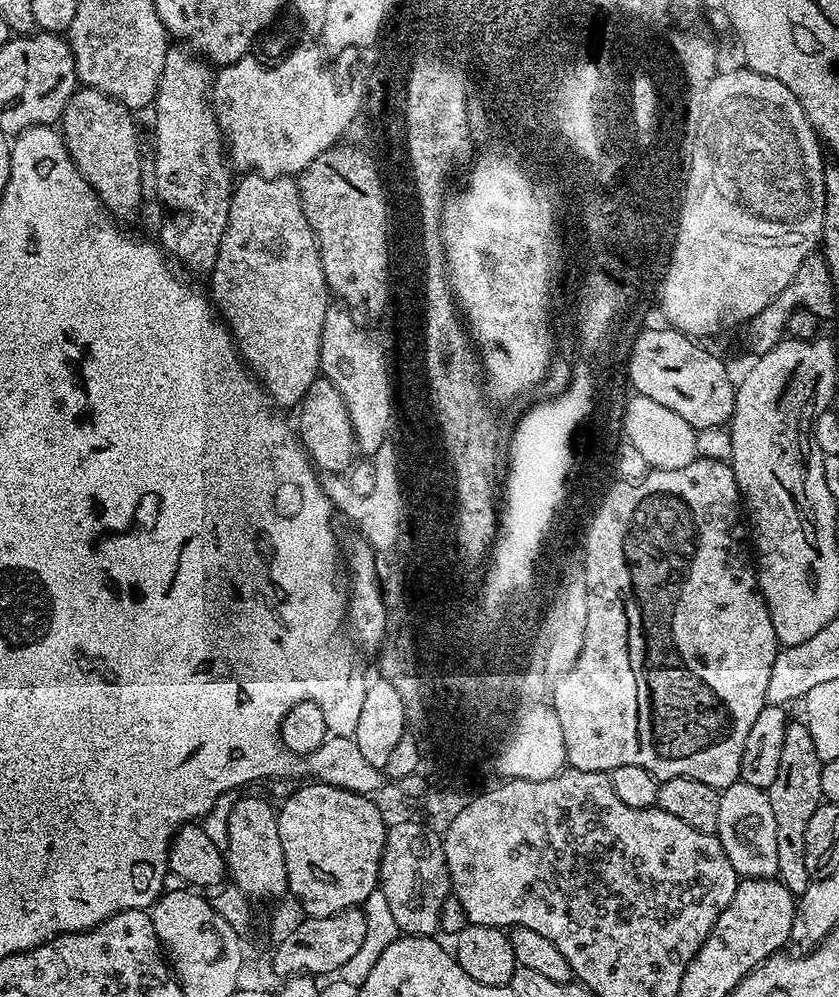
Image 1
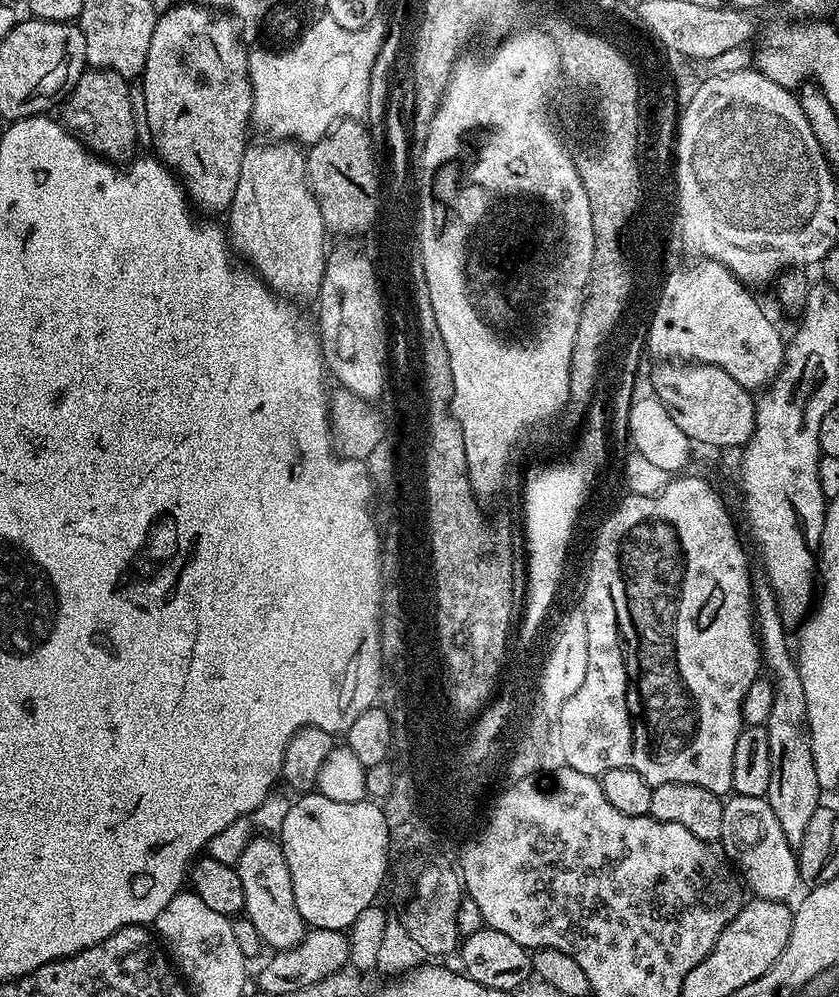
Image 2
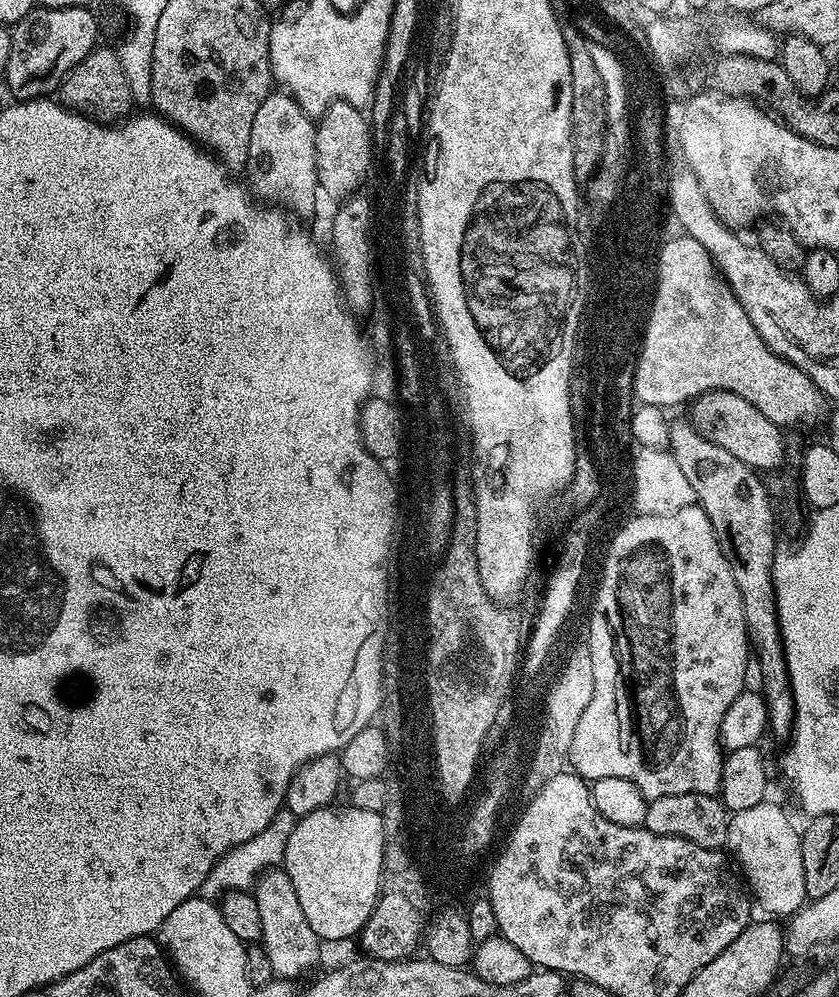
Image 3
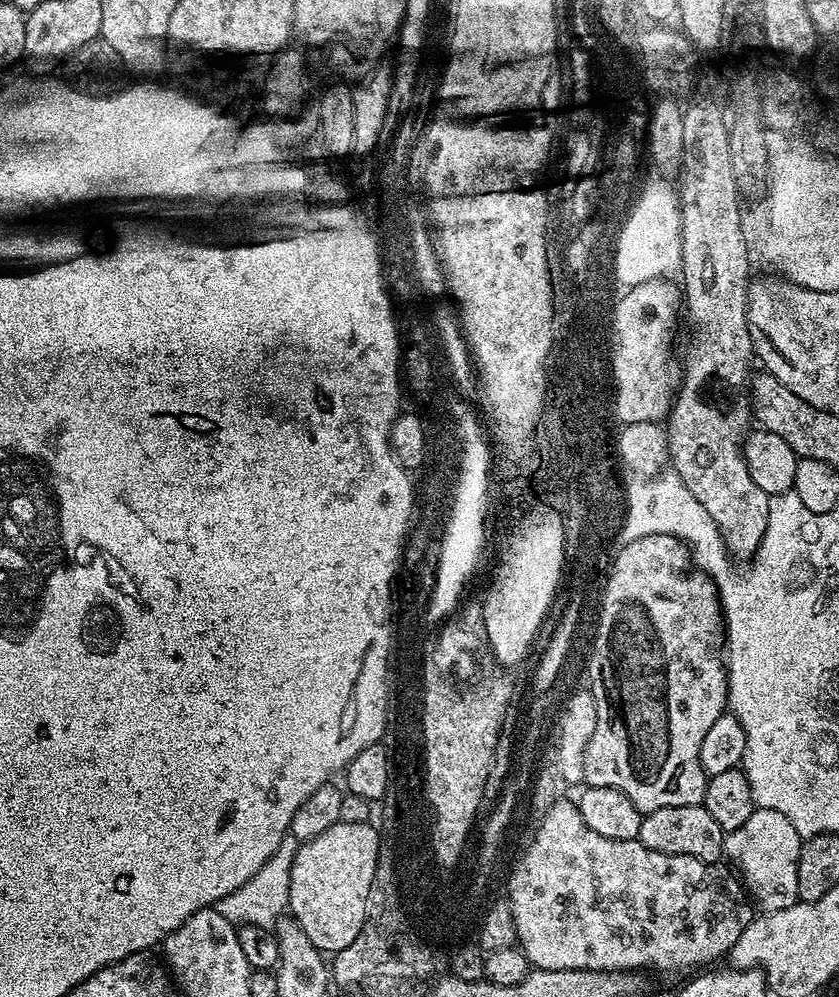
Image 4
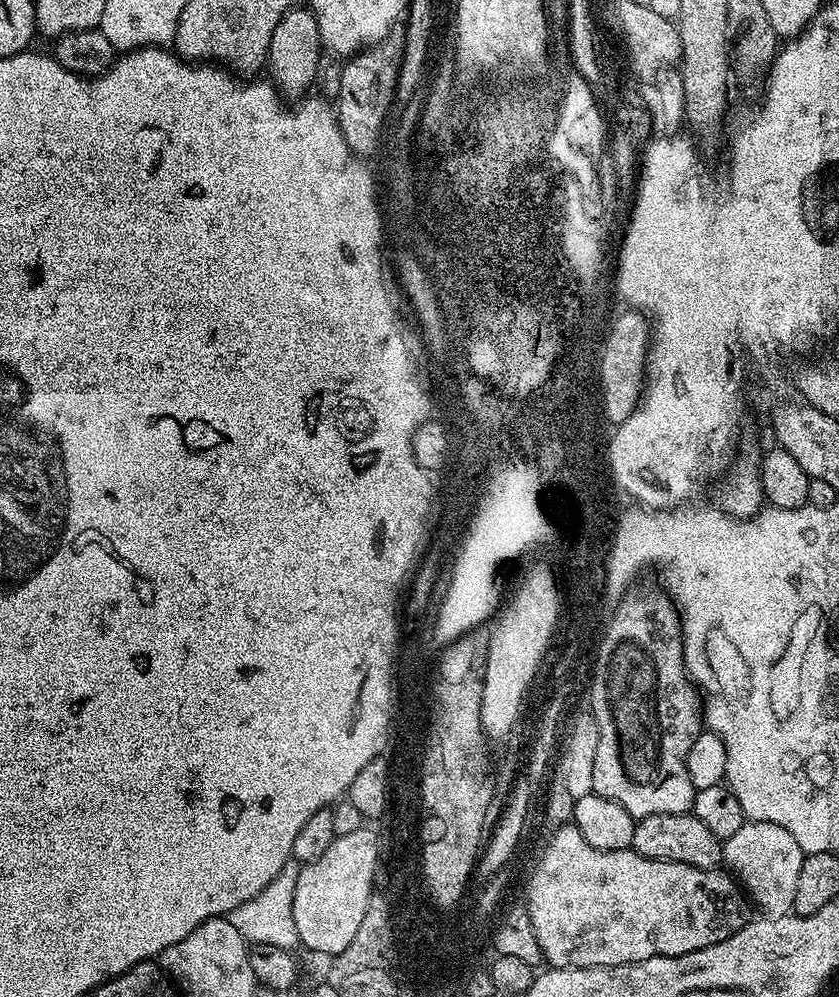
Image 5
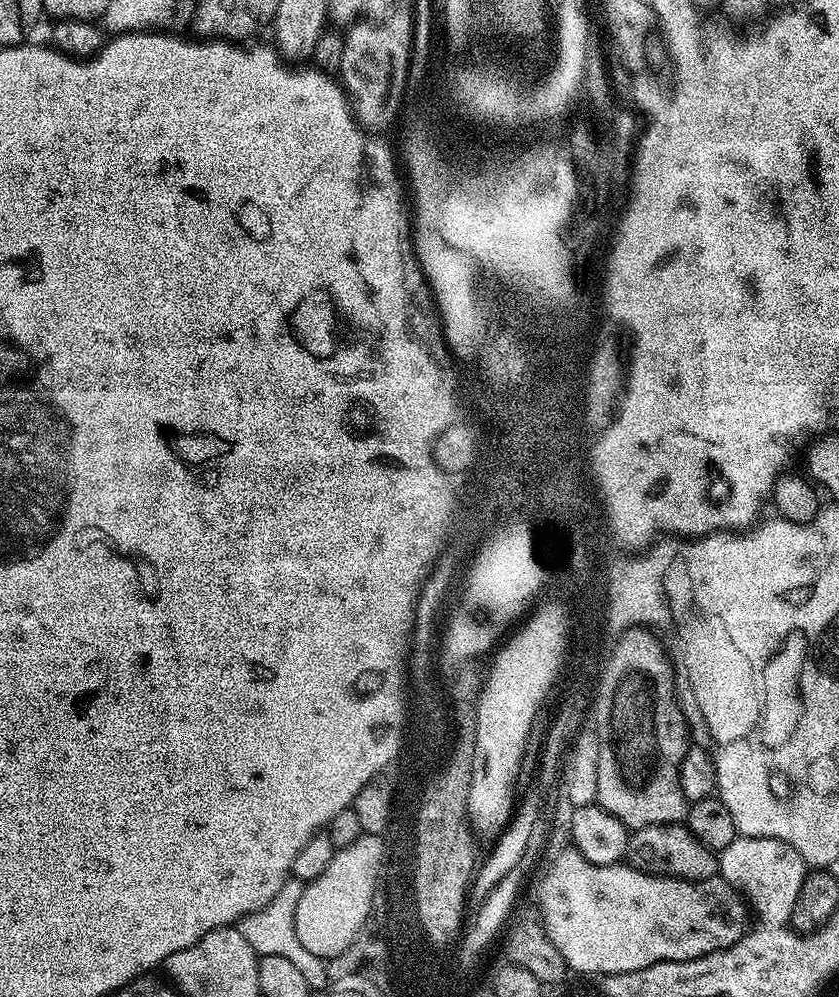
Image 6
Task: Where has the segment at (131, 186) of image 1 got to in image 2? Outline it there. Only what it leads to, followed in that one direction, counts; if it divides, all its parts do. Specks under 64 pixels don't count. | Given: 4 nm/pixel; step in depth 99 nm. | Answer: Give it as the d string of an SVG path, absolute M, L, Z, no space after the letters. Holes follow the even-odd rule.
M89 67L78 78L78 82L69 90L68 95L63 97L64 116L62 123L73 136L76 136L84 143L85 148L95 152L101 160L113 162L128 162L133 159L132 151L138 148L136 139L136 127L134 126L134 106L130 106L130 94L132 88L129 81L117 72L111 72L105 68Z

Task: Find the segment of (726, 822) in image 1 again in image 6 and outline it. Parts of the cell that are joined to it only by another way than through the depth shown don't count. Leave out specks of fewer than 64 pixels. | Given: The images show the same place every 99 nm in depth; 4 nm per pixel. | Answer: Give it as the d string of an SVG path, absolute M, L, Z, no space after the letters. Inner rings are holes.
M737 835L718 853L719 877L735 888L746 901L761 925L765 928L783 928L792 919L794 902L798 902L798 890L806 875L802 854L784 840L778 838L750 838Z

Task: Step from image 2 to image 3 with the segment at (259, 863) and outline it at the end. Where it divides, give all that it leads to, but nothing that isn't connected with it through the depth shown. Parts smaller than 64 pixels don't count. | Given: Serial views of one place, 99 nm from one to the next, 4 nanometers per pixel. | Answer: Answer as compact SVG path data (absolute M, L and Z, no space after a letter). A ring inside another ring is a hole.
M271 867L262 872L256 880L254 895L258 902L258 914L262 918L259 943L266 950L266 958L270 958L273 973L277 977L291 981L295 981L296 976L306 975L320 960L322 941L318 934L314 934L314 930L310 930L306 914L302 914L294 882L290 882L283 867Z

